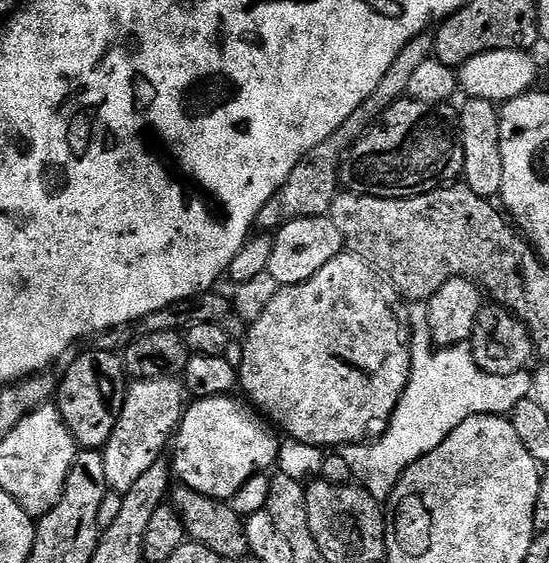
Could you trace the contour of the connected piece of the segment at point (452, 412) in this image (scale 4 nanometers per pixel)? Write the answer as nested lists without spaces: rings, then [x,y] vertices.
[[[414,302],[408,312],[413,348],[411,373],[389,428],[378,439],[350,443],[339,451],[343,461],[347,461],[354,480],[379,501],[388,501],[405,470],[415,465],[419,457],[431,453],[431,449],[440,445],[456,427],[463,425],[467,417],[508,416],[519,401],[530,398],[533,393],[533,375],[528,370],[492,375],[475,365],[475,357],[468,346],[438,349],[431,337],[429,313],[424,302]]]

